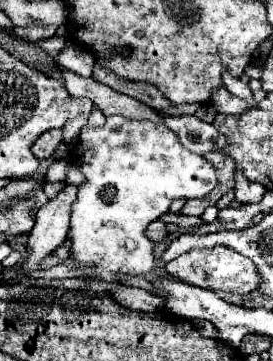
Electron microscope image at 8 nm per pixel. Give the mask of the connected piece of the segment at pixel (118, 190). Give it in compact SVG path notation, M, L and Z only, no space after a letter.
M108 116L102 128L82 128L80 142L74 148L74 166L86 176L86 184L78 188L78 198L72 204L72 220L68 240L70 244L70 266L74 270L94 270L96 274L84 274L86 282L102 282L104 292L114 298L116 288L134 276L146 276L156 268L154 242L146 236L150 222L158 220L168 212L172 200L184 198L204 198L216 186L214 166L200 154L188 152L178 138L162 124L146 120L128 120L120 116Z

